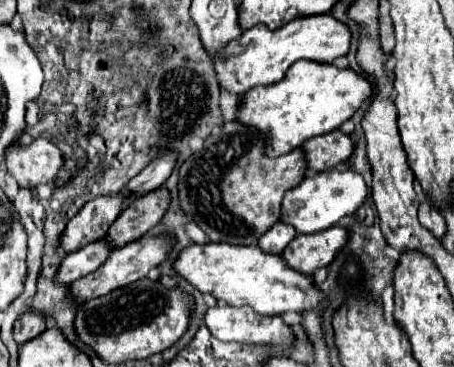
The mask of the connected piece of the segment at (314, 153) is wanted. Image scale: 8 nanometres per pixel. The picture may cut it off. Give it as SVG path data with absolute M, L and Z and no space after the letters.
M339 129L325 133L325 135L317 135L303 143L307 165L309 165L309 169L315 169L315 171L333 169L337 163L347 161L351 157L353 149L355 149L355 145L353 145L351 137Z

